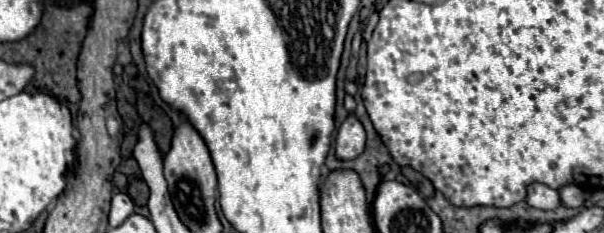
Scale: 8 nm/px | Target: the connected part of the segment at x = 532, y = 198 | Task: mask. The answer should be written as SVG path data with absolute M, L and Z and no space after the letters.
M532 183L528 187L526 201L536 209L556 209L562 203L558 191L548 185L542 185L542 183Z

